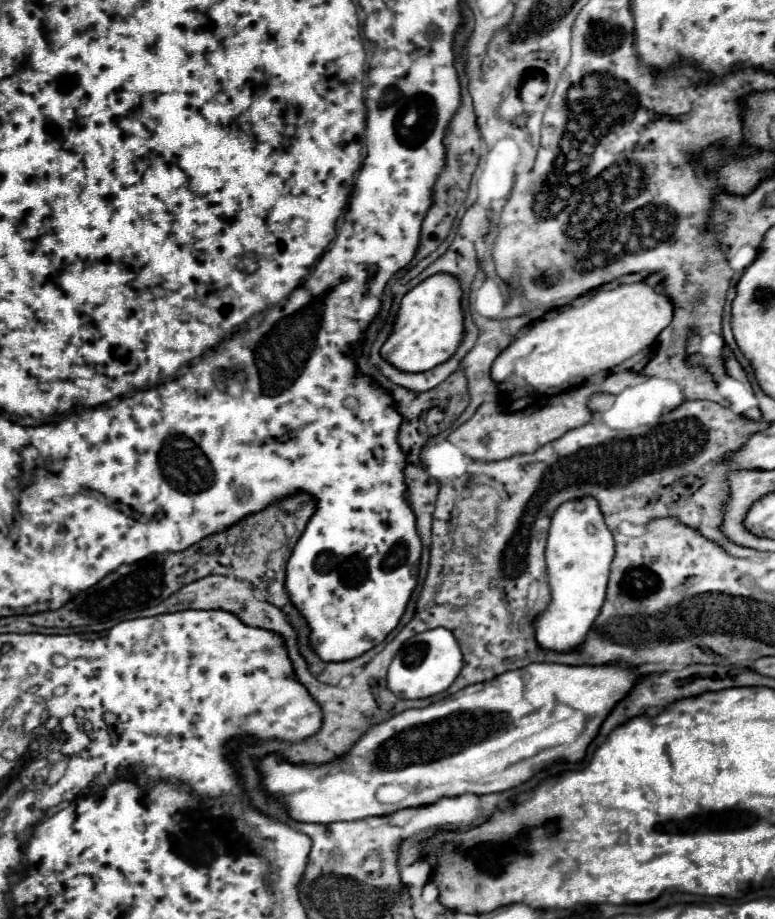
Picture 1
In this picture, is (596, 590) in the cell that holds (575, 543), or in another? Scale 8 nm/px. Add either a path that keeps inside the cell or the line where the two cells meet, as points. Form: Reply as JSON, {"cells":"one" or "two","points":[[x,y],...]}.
{"cells":"one","points":[[599,590]]}

